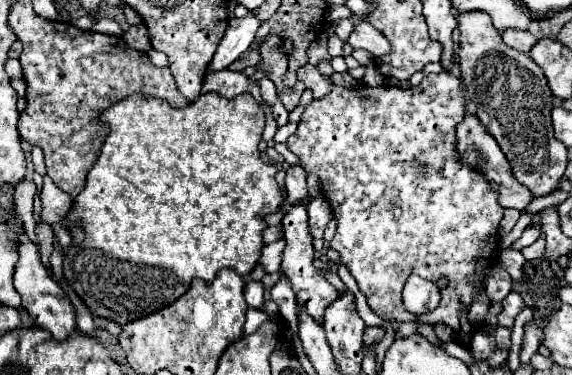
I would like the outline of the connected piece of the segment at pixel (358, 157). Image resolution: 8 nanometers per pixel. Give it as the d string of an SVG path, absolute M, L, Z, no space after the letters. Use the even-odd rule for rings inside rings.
M433 73L433 75L425 75L423 81L417 87L411 89L401 89L401 87L357 87L357 89L345 89L345 87L333 87L333 91L329 95L325 95L323 99L315 99L303 113L297 131L287 139L287 147L301 159L301 167L307 173L315 173L321 179L321 191L327 197L327 201L331 203L333 209L333 217L337 219L337 233L331 241L331 249L335 249L341 255L341 261L347 265L347 269L351 271L351 275L355 277L359 291L367 297L369 307L385 321L419 321L419 323L429 323L429 325L449 325L455 331L461 329L459 317L461 311L465 307L471 307L473 299L485 289L485 281L487 275L491 273L491 263L497 261L497 231L499 231L499 221L503 217L503 207L501 203L497 203L497 191L493 191L489 187L489 181L485 179L485 175L481 175L481 171L465 165L459 161L457 155L457 125L463 123L467 113L467 101L461 93L461 79L455 77L453 73ZM491 245L491 255L483 255L483 249ZM409 275L419 275L423 279L429 279L433 283L437 283L439 279L447 279L449 285L445 289L441 289L441 303L439 307L435 307L431 313L425 315L413 315L403 307L403 299L401 299L401 289L405 285L405 279Z

